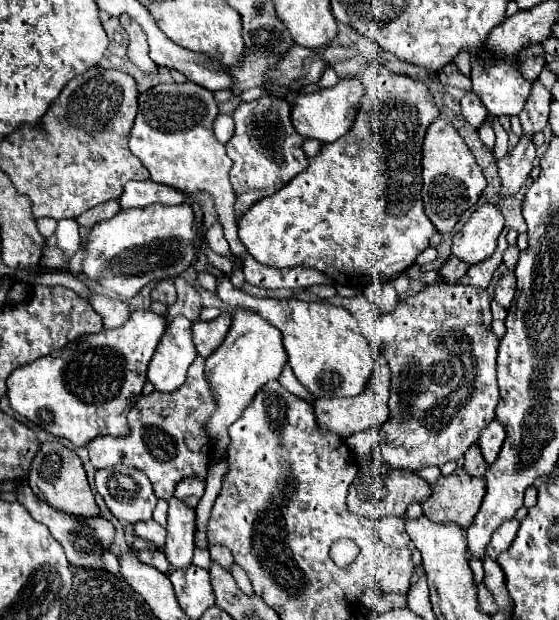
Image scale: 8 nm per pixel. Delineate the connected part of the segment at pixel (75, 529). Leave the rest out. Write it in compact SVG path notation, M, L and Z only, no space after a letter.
M22 482L22 486L16 490L16 494L18 494L18 502L34 516L34 520L46 524L48 530L52 532L52 536L62 544L70 566L74 566L74 568L94 568L94 570L104 568L102 554L104 554L104 550L110 550L110 546L114 544L114 536L116 536L116 528L112 526L110 520L106 520L102 516L80 518L80 516L60 512L58 508L52 508L44 500L38 500L38 496L34 496L34 492L30 492L30 486L26 482Z

